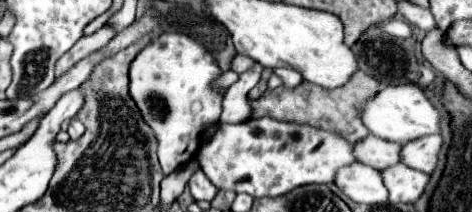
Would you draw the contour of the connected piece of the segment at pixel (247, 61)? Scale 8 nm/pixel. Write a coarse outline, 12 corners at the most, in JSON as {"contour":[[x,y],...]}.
{"contour":[[237,54],[231,62],[231,70],[243,74],[255,62]]}

